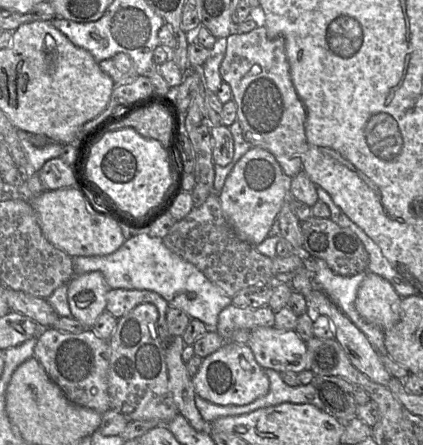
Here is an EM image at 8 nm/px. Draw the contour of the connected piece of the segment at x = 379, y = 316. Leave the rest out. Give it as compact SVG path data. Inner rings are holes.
M366 271L357 293L356 310L365 320L385 331L399 321L401 300L388 280Z

